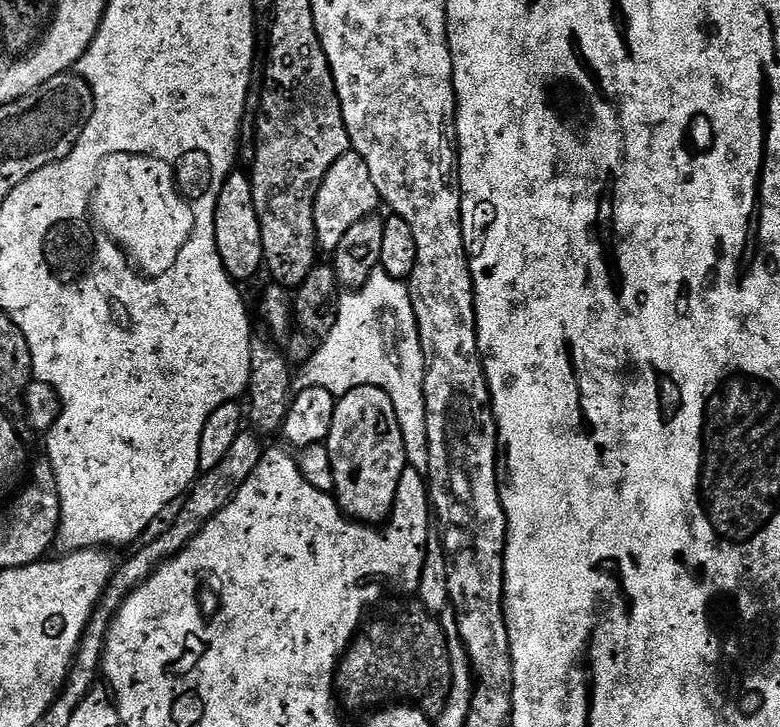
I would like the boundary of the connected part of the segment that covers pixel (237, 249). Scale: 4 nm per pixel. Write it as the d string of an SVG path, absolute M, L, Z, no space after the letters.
M233 170L220 187L216 203L216 245L222 258L222 266L237 282L248 280L265 263L262 246L260 219L256 213L256 202L252 193L252 181L247 171Z

